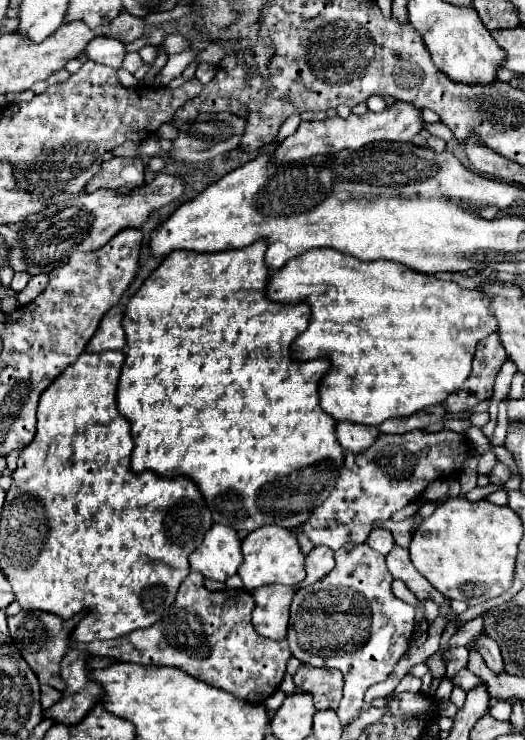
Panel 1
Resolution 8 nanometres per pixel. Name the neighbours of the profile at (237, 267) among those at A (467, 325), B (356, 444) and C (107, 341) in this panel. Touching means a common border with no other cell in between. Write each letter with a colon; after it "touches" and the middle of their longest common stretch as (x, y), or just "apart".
A: touches (295, 340)
B: touches (336, 437)
C: touches (124, 331)

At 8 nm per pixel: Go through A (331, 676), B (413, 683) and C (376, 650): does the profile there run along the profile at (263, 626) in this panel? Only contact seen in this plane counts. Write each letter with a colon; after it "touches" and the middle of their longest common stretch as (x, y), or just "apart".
A: apart
B: apart
C: touches (289, 613)

